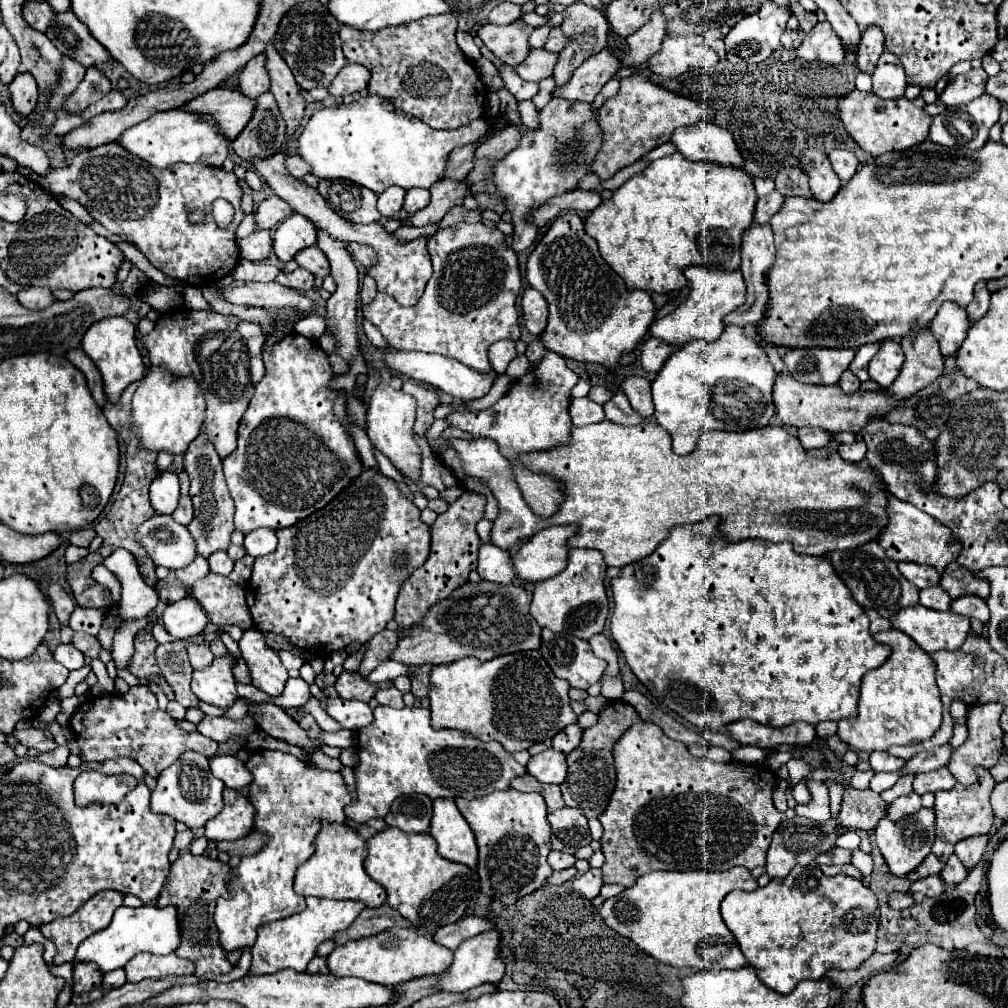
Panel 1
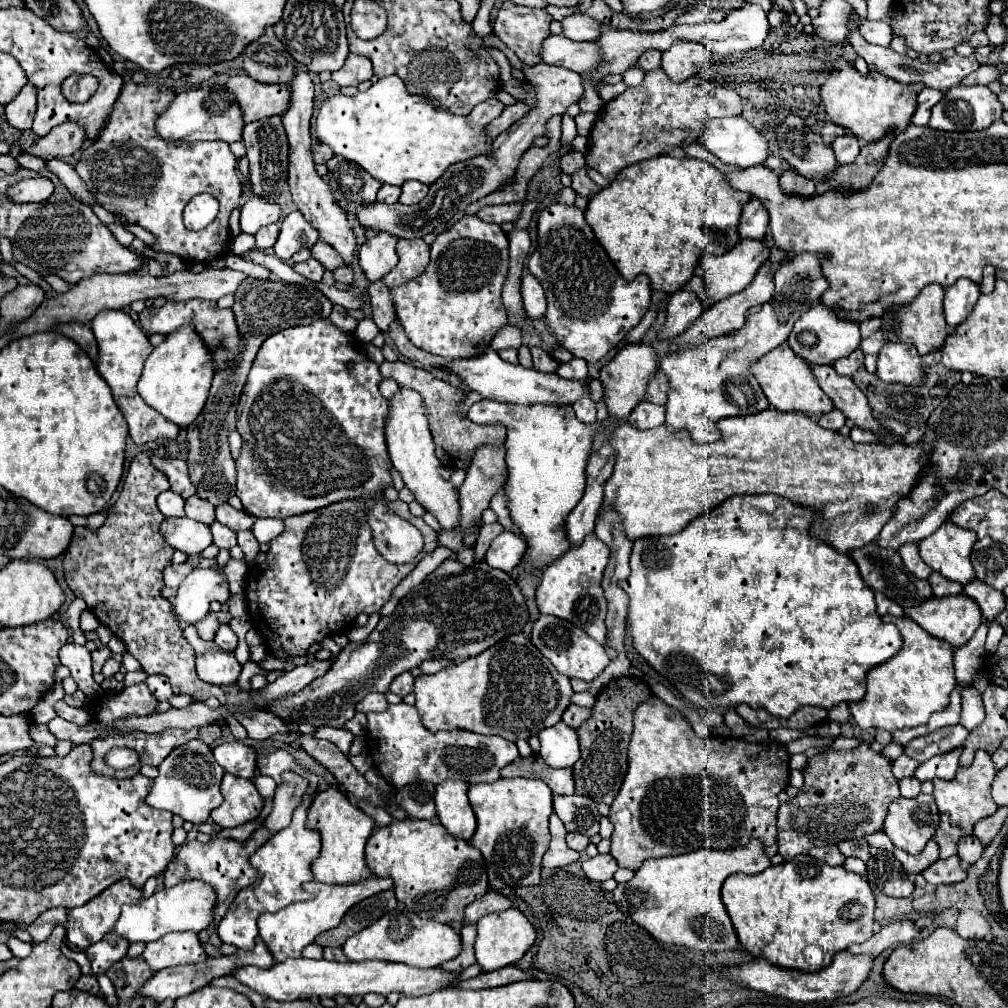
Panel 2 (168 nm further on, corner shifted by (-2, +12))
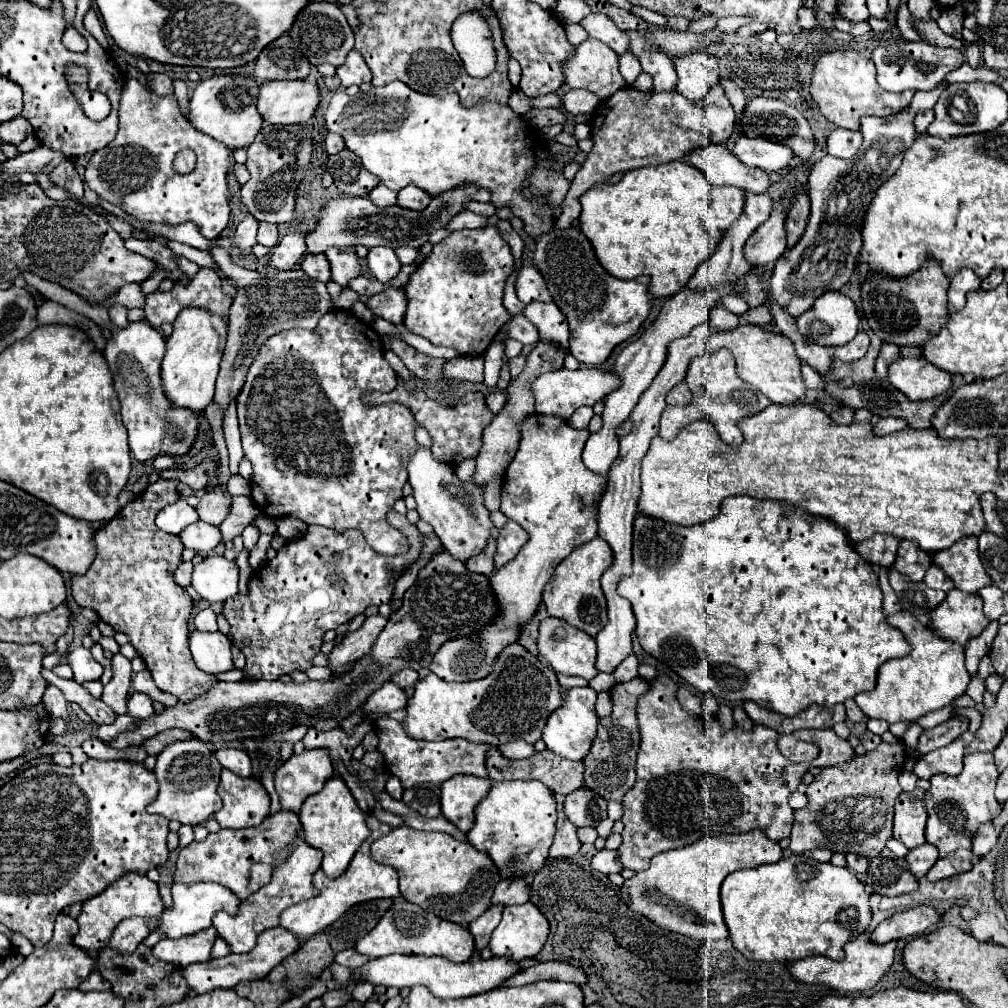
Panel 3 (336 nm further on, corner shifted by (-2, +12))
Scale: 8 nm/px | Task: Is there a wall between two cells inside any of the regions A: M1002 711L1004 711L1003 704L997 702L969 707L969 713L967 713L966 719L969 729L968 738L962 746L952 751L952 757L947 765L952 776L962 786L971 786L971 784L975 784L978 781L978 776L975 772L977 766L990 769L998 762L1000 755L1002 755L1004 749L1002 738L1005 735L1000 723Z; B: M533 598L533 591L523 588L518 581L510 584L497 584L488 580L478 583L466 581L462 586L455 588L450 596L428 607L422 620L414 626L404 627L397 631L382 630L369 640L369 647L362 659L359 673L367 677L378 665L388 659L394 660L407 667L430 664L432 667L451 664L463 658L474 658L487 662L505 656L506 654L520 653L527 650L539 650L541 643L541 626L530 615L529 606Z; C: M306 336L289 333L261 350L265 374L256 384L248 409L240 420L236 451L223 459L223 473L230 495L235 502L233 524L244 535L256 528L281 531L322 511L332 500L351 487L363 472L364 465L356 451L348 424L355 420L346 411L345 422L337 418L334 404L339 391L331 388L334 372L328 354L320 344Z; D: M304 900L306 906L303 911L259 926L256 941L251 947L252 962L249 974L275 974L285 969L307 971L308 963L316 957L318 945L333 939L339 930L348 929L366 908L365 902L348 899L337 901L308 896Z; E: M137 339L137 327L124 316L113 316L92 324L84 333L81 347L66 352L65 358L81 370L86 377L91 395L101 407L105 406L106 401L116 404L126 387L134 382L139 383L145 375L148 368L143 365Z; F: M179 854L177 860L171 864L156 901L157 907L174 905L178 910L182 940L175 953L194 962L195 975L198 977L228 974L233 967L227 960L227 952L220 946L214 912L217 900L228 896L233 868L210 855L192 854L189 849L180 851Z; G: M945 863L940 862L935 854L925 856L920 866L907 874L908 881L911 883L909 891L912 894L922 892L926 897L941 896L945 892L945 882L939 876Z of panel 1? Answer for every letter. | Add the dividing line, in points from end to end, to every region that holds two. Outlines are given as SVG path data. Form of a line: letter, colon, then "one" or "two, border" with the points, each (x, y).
A: one
B: two, border (398, 630), (396, 645), (389, 653), (389, 658)
C: one
D: one
E: two, border (81, 347), (99, 371), (103, 394), (107, 400)
F: one
G: two, border (938, 875), (927, 875), (911, 883)

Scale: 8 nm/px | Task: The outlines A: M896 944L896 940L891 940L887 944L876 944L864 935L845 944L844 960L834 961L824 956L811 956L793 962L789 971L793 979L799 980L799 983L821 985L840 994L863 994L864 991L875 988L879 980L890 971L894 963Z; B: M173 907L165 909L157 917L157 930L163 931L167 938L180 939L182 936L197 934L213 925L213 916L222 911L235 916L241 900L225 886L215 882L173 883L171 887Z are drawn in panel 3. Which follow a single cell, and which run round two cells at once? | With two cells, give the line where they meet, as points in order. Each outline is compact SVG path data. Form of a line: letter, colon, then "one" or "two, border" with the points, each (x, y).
A: one
B: one

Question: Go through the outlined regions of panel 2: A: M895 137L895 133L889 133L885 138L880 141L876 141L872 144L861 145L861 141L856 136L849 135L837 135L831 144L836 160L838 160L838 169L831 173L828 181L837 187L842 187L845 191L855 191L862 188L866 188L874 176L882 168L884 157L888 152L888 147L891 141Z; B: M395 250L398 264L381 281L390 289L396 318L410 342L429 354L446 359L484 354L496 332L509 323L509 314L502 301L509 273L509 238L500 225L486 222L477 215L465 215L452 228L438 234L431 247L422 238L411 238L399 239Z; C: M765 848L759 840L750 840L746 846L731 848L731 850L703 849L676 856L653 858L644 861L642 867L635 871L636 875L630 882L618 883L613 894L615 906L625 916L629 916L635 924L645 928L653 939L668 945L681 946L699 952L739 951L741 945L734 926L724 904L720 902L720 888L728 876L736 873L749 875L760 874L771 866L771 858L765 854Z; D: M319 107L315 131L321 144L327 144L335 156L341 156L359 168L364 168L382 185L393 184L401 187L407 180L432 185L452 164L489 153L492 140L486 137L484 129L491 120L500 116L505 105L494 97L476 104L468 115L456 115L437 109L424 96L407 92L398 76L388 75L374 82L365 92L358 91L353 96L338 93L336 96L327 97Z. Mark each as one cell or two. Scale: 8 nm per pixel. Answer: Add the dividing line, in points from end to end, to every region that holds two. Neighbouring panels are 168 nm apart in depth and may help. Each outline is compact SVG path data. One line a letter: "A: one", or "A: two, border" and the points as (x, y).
A: two, border (861, 145), (857, 156), (850, 163), (839, 165)
B: two, border (431, 247), (428, 263), (422, 273), (414, 279), (390, 289)
C: one
D: one

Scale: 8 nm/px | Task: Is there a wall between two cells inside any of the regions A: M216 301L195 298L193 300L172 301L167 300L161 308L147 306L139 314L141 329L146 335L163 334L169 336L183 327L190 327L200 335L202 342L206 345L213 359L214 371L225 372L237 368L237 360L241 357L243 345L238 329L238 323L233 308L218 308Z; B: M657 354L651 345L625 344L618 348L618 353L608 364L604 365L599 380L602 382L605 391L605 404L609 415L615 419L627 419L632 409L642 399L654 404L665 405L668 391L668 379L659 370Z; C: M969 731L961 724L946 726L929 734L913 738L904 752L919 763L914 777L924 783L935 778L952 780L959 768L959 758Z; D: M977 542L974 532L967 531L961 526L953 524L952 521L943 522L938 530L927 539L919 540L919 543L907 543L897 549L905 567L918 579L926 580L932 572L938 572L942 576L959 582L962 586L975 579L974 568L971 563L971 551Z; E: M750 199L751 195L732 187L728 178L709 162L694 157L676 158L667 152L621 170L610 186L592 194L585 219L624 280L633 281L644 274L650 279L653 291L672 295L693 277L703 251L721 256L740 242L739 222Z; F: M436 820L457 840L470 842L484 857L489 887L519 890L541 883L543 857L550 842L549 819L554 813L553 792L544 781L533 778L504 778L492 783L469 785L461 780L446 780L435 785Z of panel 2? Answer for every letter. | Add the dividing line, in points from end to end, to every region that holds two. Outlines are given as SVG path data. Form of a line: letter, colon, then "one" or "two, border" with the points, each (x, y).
A: one
B: two, border (658, 370), (646, 380), (645, 398)
C: two, border (961, 747), (955, 747), (945, 753), (939, 753), (919, 763)
D: two, border (917, 543), (919, 555), (935, 571)
E: one
F: two, border (469, 785), (466, 797), (476, 821), (476, 827), (469, 839), (470, 841)

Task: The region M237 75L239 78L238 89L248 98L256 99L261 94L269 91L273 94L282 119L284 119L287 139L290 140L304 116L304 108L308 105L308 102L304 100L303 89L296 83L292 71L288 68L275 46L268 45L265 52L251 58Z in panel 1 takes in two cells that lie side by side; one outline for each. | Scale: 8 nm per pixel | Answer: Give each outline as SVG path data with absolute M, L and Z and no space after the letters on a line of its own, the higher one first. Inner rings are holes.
M268 45L263 54L267 57L267 70L271 80L269 91L278 104L286 126L287 139L290 140L304 116L308 102L304 100L303 89L296 83L292 71L275 46Z
M263 53L251 58L237 75L239 78L238 89L248 98L256 99L261 94L269 92L271 88L267 57Z

